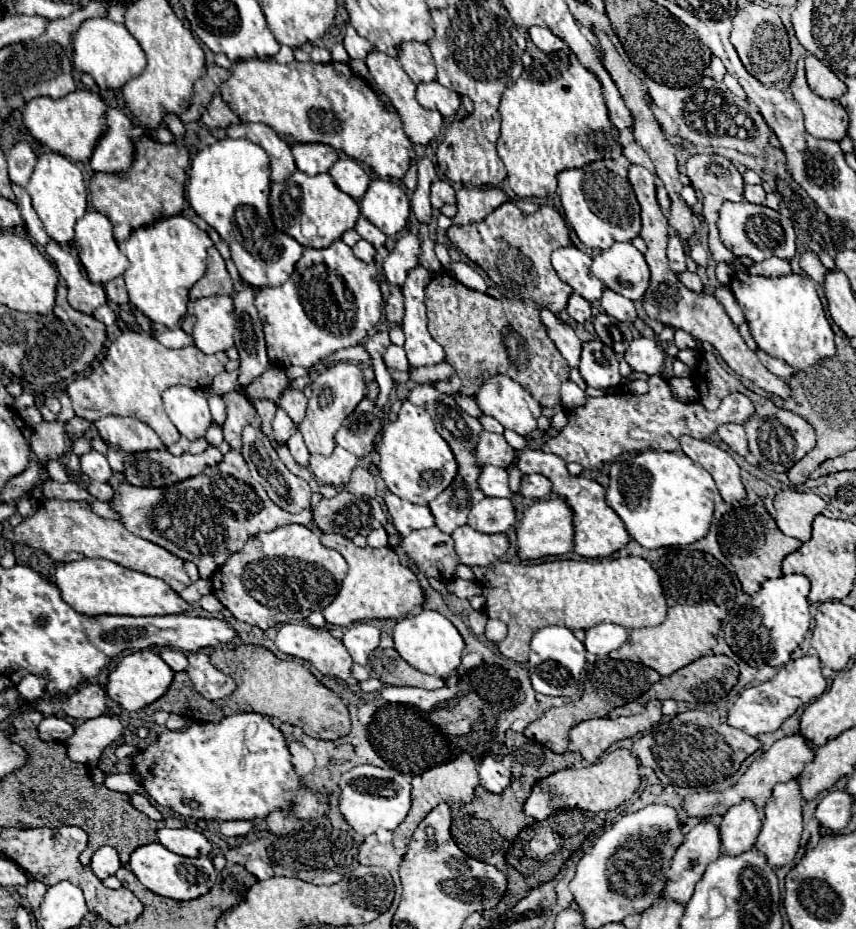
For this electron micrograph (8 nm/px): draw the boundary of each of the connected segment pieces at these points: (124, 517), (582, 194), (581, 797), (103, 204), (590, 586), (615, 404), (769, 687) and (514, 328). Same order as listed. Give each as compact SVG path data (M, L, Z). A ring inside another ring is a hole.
M229 450L217 466L209 466L201 474L173 486L137 488L123 482L111 506L121 514L121 522L129 532L159 544L181 560L195 562L203 580L211 578L231 554L239 552L249 536L271 532L285 524L303 524L317 530L311 510L289 514L271 502L263 486L251 478L239 450Z
M611 158L591 162L577 170L563 170L557 174L559 198L569 226L587 248L609 248L613 242L629 242L639 234L641 218L633 186L627 178L627 168Z
M613 750L593 766L585 768L565 768L559 770L533 786L531 796L525 802L525 814L535 820L545 820L551 812L563 808L581 808L589 812L609 812L623 802L627 802L639 788L639 762L625 750Z
M147 134L137 138L133 144L135 144L135 160L125 174L95 172L89 182L91 204L97 208L97 212L101 212L111 220L117 242L123 242L131 234L131 230L151 224L161 214L165 216L181 214L187 204L185 170L189 166L189 148L181 140L161 144Z
M641 556L615 560L553 560L543 564L509 564L491 566L481 584L485 588L489 618L507 624L507 638L497 642L505 658L525 664L529 642L535 630L559 624L569 630L587 630L601 622L613 622L627 630L659 626L667 618L667 602L657 570Z
M649 378L649 392L635 396L629 392L603 394L597 398L587 398L585 406L579 406L567 412L567 426L555 436L549 438L538 449L545 453L557 454L565 462L579 462L589 470L601 468L601 464L611 462L623 452L643 452L643 450L667 450L673 452L679 448L679 436L687 434L693 438L707 438L717 430L717 426L733 422L743 424L753 414L753 404L743 394L727 396L719 412L693 412L689 404L675 398L671 386L659 378Z
M801 656L797 660L789 660L787 664L783 664L779 668L775 678L771 678L763 684L751 686L739 694L739 698L735 700L735 704L729 710L727 724L747 732L749 736L773 732L789 716L793 716L799 706L809 704L813 698L821 696L825 692L825 688L827 688L827 682L821 676L821 664L819 664L817 656Z
M435 274L431 282L425 286L425 306L427 306L427 320L431 336L443 346L447 354L447 362L455 366L457 374L451 382L437 382L435 388L443 394L467 394L473 396L481 382L493 374L507 374L517 380L543 408L553 408L559 404L559 388L569 378L569 366L565 358L559 354L557 346L551 342L547 334L547 326L543 326L539 318L539 308L527 304L523 300L513 298L493 298L489 294L471 290L457 282L449 274Z

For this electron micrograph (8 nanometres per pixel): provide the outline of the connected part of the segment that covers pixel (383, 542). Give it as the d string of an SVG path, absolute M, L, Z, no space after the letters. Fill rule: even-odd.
M375 528L375 530L371 530L371 534L367 536L367 542L369 542L369 546L373 546L373 548L387 546L387 532L385 532L385 528Z

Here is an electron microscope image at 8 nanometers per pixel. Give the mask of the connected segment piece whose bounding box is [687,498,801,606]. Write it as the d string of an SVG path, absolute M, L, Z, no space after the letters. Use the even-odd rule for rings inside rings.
M717 498L713 522L711 522L711 528L709 528L707 536L687 548L713 554L723 566L727 566L727 570L737 574L737 577L732 576L736 588L736 603L743 606L751 600L748 595L749 592L751 594L757 592L759 586L767 578L781 576L783 558L787 554L795 552L799 546L801 546L801 542L797 538L785 536L777 528L775 520L769 516L769 512L763 506L733 506L733 504L727 504L721 498ZM741 584L743 584L743 590L747 594L742 590Z

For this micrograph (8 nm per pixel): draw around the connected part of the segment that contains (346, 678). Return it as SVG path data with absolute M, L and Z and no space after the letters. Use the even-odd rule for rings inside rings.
M283 624L281 630L277 632L275 644L283 654L289 654L289 656L311 662L327 678L339 678L347 686L357 686L359 684L355 680L355 676L351 674L353 658L347 654L347 648L343 646L341 640L333 638L329 634L329 630L325 630L325 628L311 628L309 624Z

